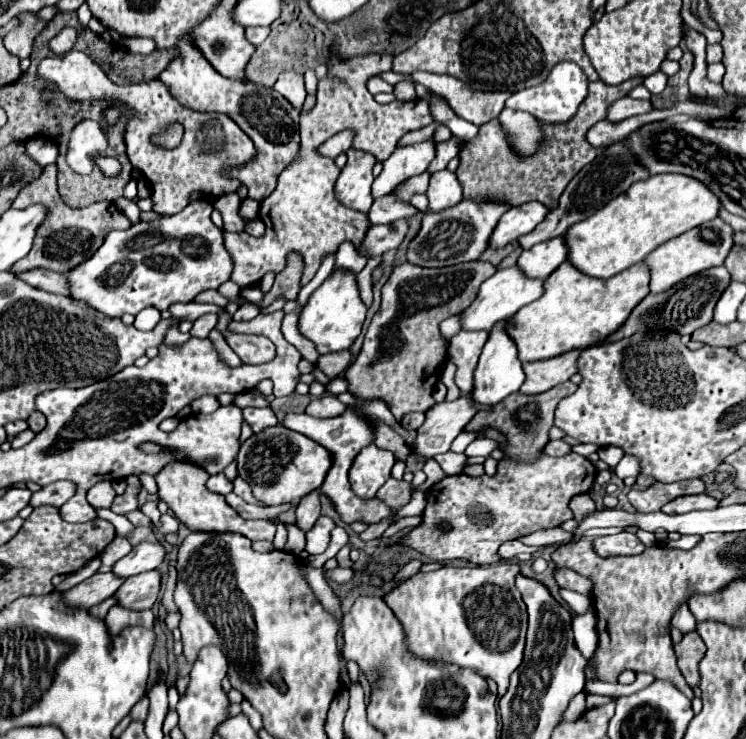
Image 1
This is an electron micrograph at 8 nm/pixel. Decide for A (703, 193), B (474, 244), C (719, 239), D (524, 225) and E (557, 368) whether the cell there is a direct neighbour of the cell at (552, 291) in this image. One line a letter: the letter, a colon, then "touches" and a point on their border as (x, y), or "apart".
A: touches (601, 278)
B: apart
C: touches (649, 276)
D: apart
E: touches (551, 357)

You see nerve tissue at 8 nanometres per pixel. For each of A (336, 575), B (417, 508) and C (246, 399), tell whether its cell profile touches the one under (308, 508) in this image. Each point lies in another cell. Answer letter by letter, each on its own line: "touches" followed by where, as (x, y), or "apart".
A: apart
B: apart
C: apart

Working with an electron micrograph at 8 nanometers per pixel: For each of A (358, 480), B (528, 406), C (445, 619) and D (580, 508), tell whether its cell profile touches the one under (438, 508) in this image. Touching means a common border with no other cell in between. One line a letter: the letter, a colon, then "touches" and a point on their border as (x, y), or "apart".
A: apart
B: touches (522, 459)
C: touches (484, 564)
D: touches (571, 499)

